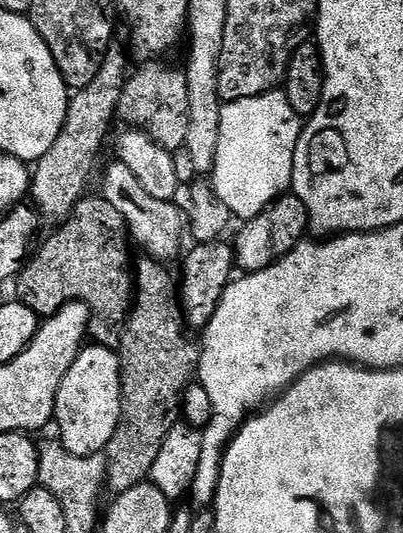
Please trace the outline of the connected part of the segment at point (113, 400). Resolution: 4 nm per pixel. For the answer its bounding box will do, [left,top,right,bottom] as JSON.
[55,345,123,456]

